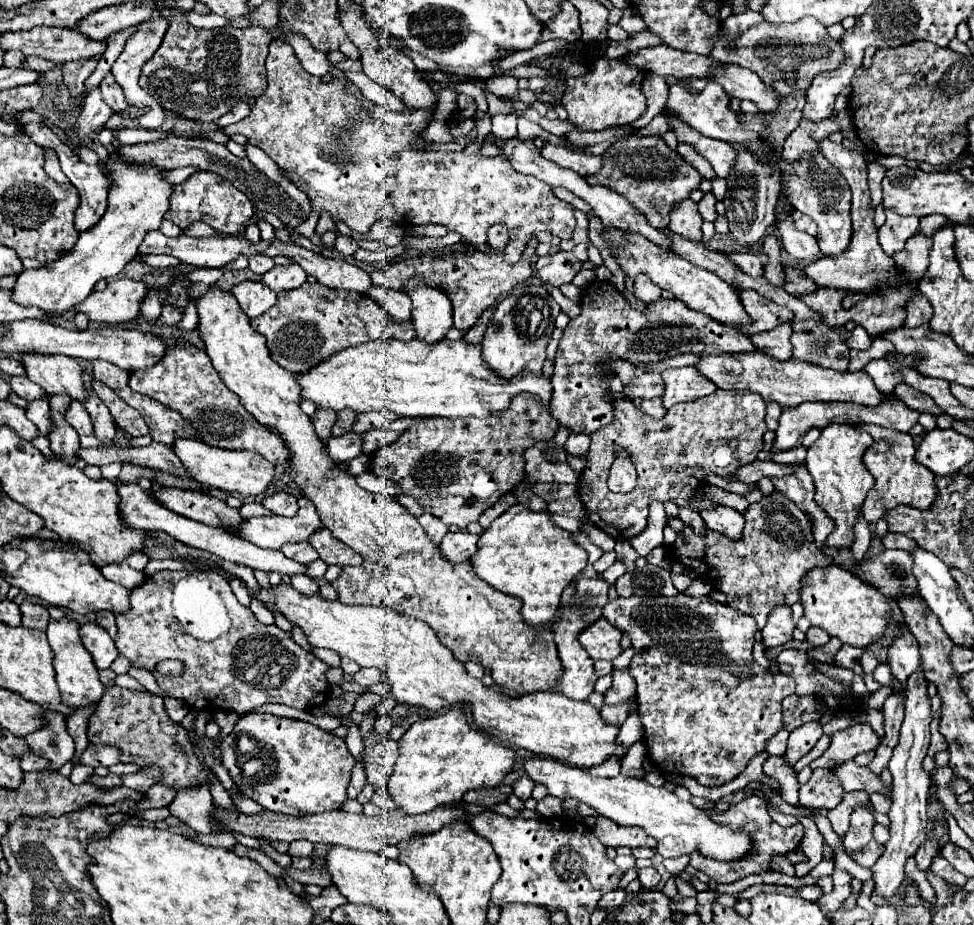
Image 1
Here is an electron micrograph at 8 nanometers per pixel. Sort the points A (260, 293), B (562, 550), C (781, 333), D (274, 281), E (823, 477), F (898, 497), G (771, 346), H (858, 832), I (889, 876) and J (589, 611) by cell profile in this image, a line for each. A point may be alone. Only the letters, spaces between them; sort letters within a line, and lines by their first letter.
A
B
C G
D
E
F
H
I
J

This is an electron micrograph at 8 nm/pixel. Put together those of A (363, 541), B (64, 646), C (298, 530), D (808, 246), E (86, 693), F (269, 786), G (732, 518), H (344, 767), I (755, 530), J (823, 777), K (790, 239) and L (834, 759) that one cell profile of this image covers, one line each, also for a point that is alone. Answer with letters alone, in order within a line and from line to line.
A
B E
C
D K
F H
G
I
J
L

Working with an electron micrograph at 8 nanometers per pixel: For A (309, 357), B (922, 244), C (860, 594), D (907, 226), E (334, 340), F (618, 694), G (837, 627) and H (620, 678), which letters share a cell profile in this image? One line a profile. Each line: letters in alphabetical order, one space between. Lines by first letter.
A E
B
C G
D
F H

